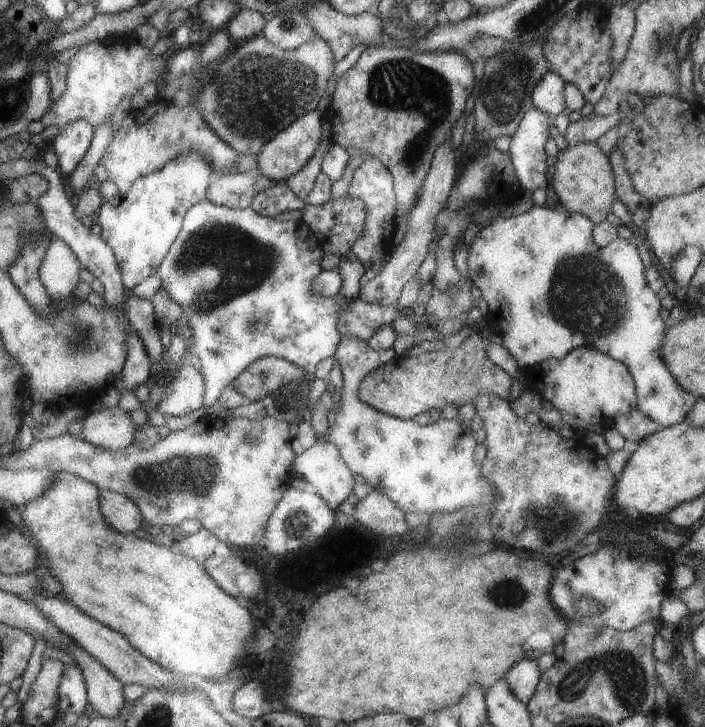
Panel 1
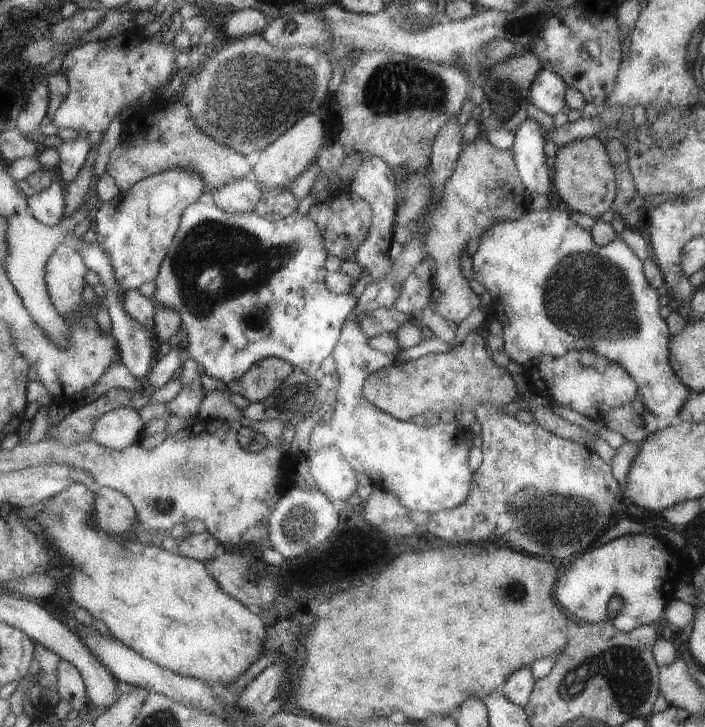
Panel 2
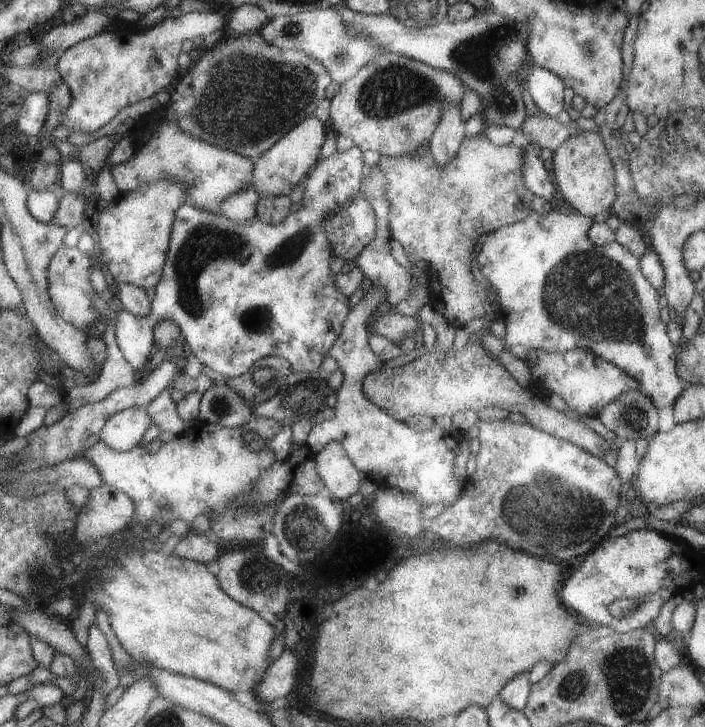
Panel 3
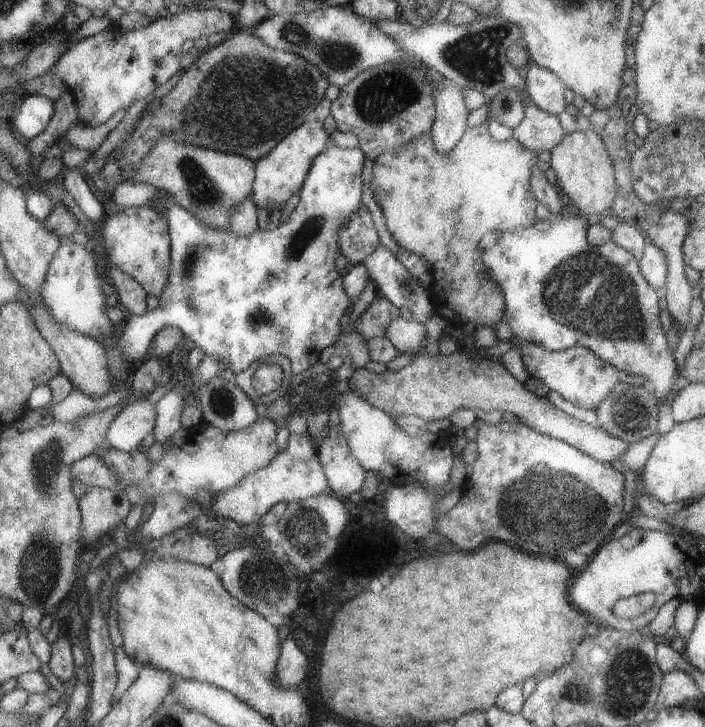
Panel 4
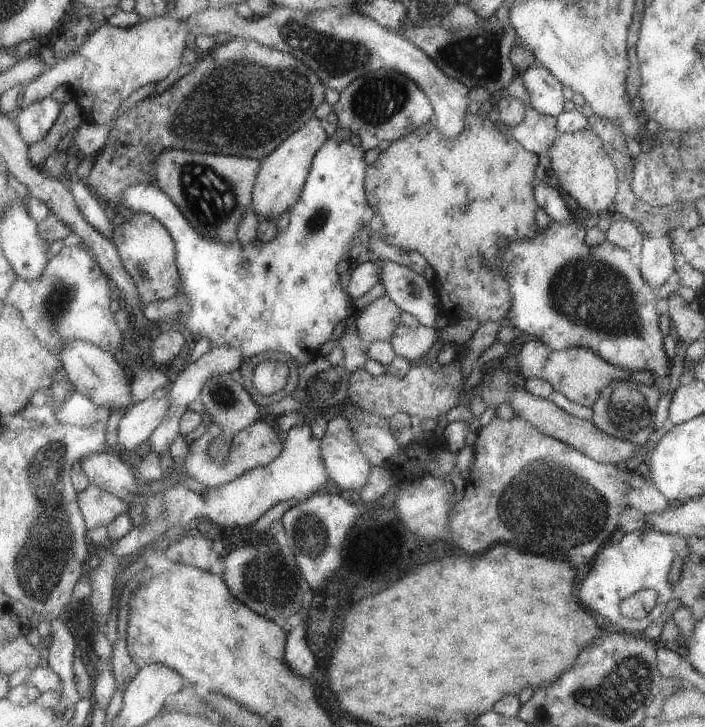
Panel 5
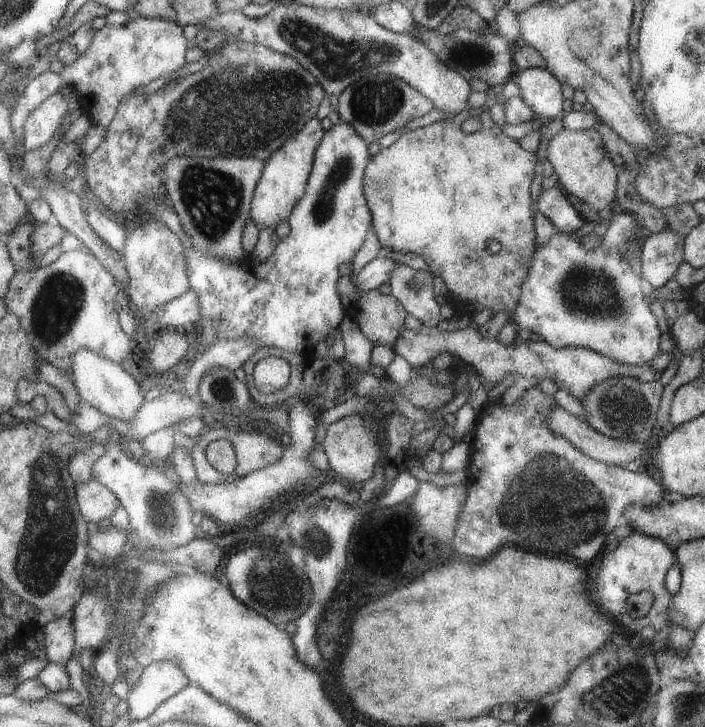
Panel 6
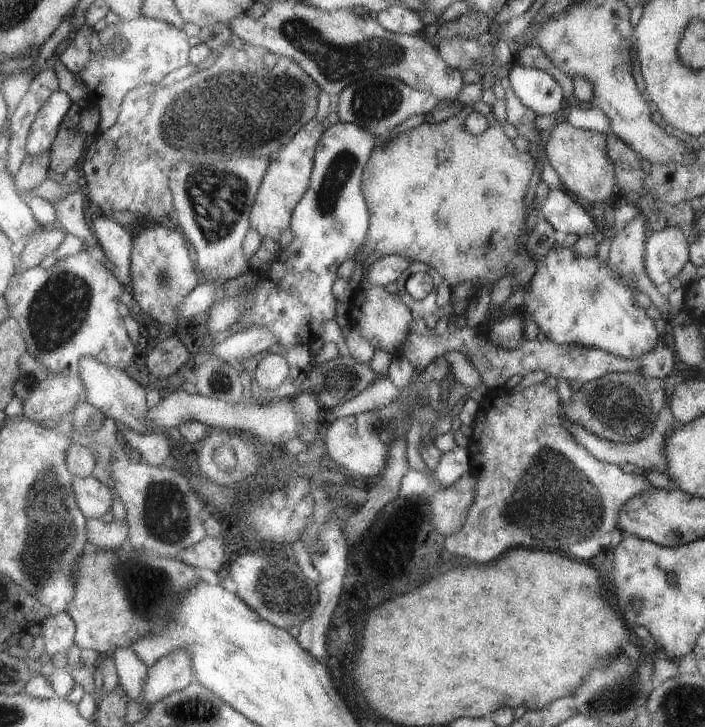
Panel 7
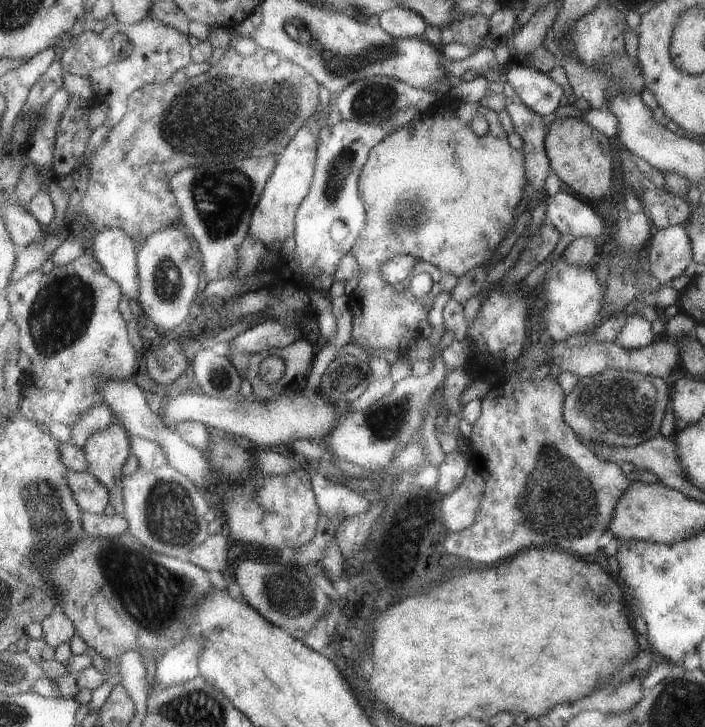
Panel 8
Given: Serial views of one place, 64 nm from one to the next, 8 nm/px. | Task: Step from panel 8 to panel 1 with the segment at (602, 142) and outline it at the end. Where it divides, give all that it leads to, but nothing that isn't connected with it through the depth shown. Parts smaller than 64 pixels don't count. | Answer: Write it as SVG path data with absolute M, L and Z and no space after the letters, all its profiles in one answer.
M596 141L568 145L558 152L552 186L566 211L586 215L594 225L606 220L615 202L613 168L607 154L602 152Z

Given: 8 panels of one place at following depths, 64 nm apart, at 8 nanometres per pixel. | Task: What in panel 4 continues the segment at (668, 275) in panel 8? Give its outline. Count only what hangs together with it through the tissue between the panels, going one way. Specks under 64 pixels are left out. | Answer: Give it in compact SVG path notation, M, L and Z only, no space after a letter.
M654 241L646 244L642 256L639 258L639 269L652 288L658 289L664 286L669 274L667 264L663 248L660 248Z

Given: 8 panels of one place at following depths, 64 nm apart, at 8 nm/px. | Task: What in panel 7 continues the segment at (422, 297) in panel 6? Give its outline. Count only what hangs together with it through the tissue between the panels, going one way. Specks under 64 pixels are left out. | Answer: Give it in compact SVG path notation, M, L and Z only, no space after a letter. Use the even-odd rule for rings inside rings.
M418 260L413 262L411 266L408 266L408 268L398 276L398 280L396 280L398 288L398 293L396 294L398 294L398 296L402 298L404 304L410 308L413 318L424 319L430 330L436 327L439 318L443 313L443 308L438 307L436 304L437 289L438 286L442 284L442 281L444 281L442 276L439 276L432 268L430 268L430 266L420 263ZM418 272L429 274L432 277L432 282L434 282L432 292L425 298L422 298L422 300L415 300L405 290L405 284L408 278Z

